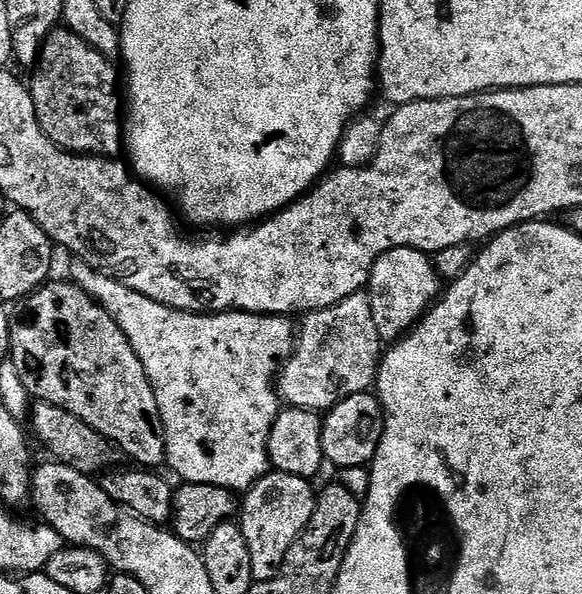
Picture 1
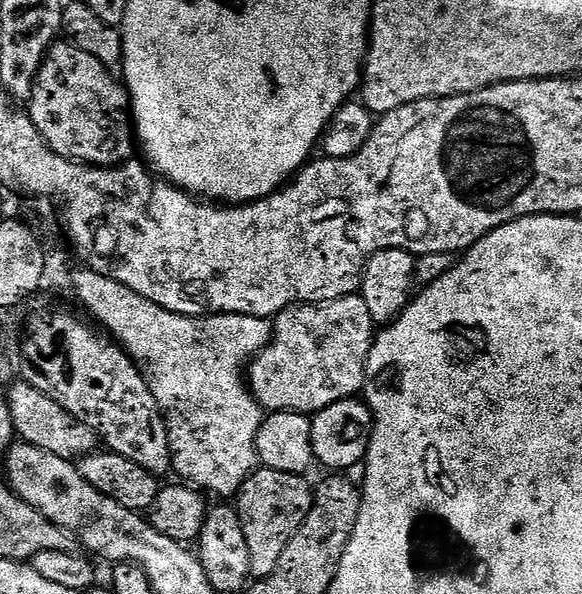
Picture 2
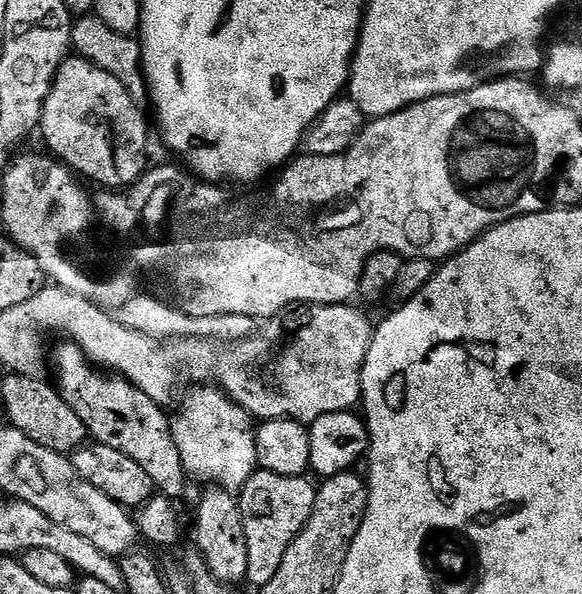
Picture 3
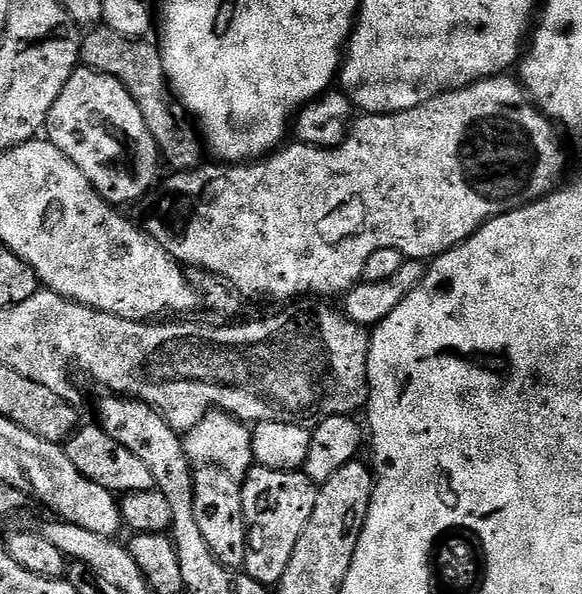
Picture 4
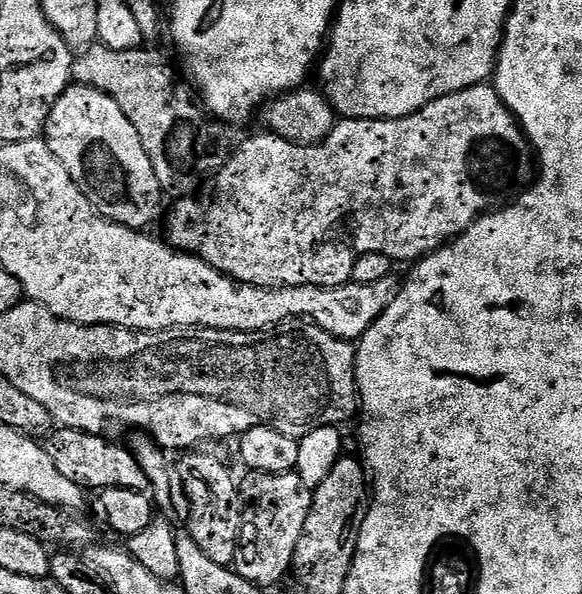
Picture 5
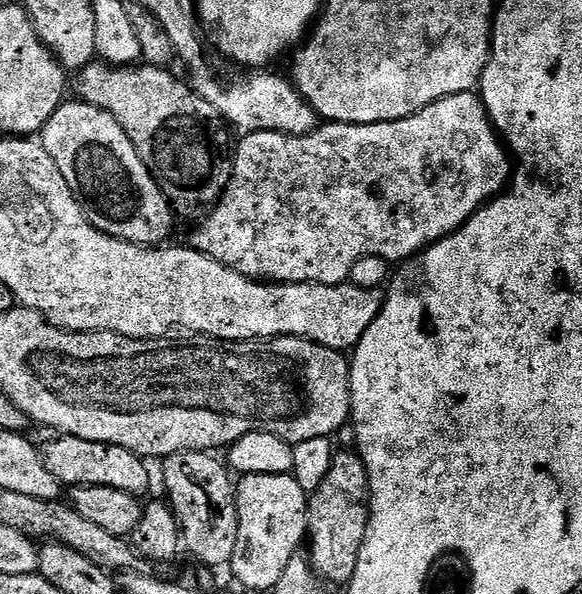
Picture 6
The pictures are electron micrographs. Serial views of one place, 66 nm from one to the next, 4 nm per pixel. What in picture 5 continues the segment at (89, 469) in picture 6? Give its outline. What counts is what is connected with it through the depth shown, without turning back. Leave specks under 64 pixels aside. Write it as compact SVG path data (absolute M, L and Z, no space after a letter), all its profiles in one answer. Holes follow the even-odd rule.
M57 427L47 437L46 447L50 458L54 458L54 466L58 466L61 474L85 490L121 488L147 493L150 485L134 454L125 445L123 448L122 445L108 439L104 436L94 436L90 432L75 432L72 428Z

